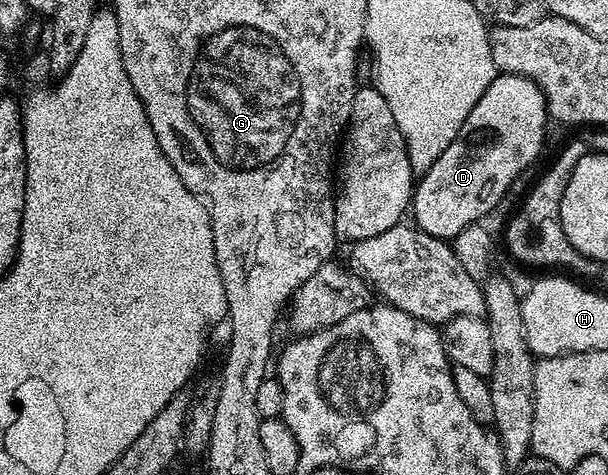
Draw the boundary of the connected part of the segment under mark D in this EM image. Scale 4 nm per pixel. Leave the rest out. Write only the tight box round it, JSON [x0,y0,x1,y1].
[412,74,546,241]

